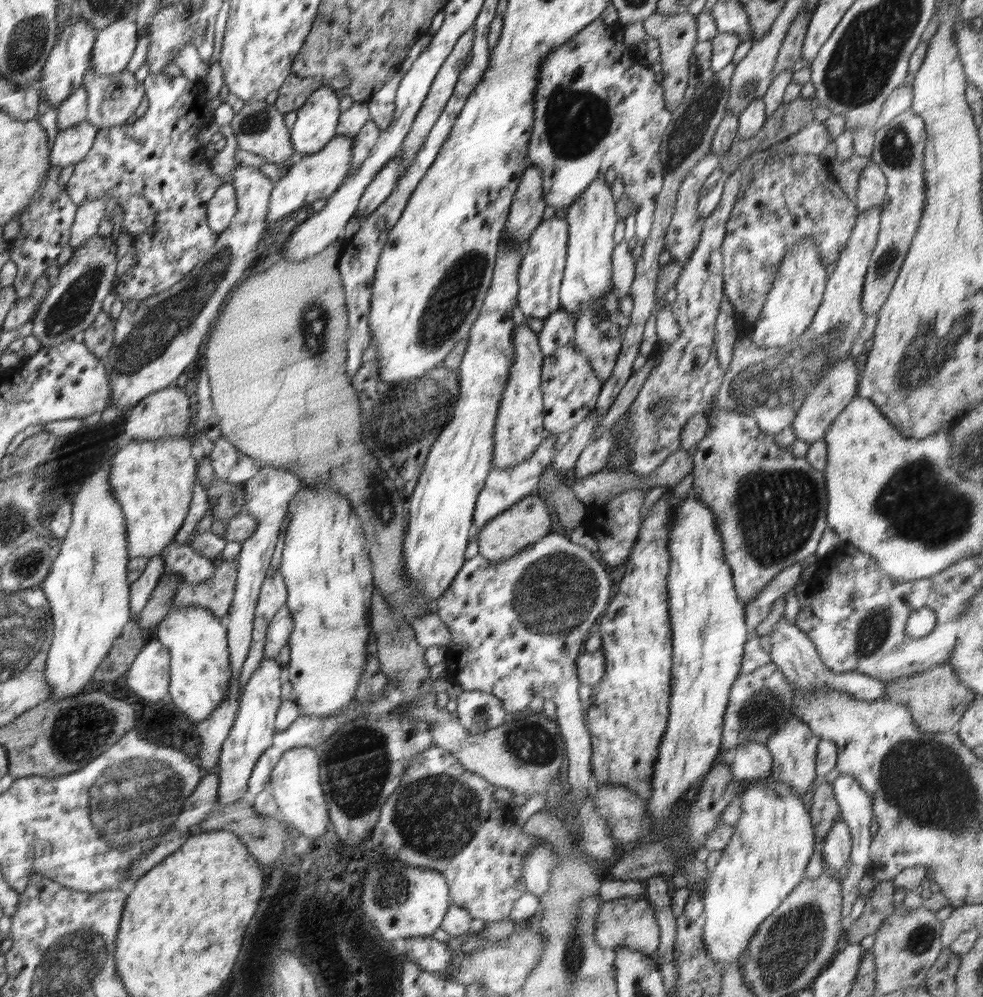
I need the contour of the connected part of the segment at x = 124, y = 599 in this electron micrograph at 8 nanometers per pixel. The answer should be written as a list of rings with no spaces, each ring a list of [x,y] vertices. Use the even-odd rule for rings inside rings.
[[[108,458],[106,464],[102,468],[96,468],[90,480],[86,480],[76,492],[72,500],[72,525],[62,540],[58,558],[52,563],[47,578],[40,586],[50,602],[51,618],[54,618],[55,624],[54,642],[51,644],[47,666],[44,669],[44,676],[47,677],[48,686],[52,690],[50,699],[64,700],[76,696],[86,684],[92,682],[94,672],[98,670],[98,666],[106,658],[130,618],[126,524],[122,508],[116,502],[111,485],[108,484],[111,468],[112,458]]]

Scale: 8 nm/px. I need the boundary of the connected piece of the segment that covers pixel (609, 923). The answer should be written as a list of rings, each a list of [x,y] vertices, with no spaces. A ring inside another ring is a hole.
[[[622,897],[602,903],[594,921],[594,940],[609,955],[618,948],[636,950],[647,956],[654,954],[659,945],[660,930],[652,904],[644,898],[635,897]]]

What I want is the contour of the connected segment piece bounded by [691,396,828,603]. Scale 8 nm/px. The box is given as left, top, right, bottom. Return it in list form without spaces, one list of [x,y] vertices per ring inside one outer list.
[[[716,396],[705,410],[707,431],[697,445],[693,458],[691,492],[704,501],[715,517],[720,532],[725,560],[732,571],[735,592],[740,602],[750,602],[766,584],[788,566],[812,558],[823,532],[828,528],[828,493],[824,471],[816,470],[805,456],[792,455],[792,447],[778,447],[774,434],[762,432],[756,417],[716,407]]]

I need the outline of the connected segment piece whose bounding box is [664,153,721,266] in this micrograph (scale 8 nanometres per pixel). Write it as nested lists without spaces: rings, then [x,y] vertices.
[[[710,153],[708,156],[702,158],[702,160],[698,160],[696,166],[685,177],[684,183],[680,185],[680,190],[678,190],[674,216],[672,216],[670,226],[666,230],[666,236],[664,236],[664,247],[670,250],[671,260],[682,262],[682,266],[686,266],[686,262],[688,262],[690,255],[692,255],[696,245],[699,243],[703,230],[705,219],[699,216],[697,208],[701,193],[704,193],[704,183],[710,174],[720,167],[720,163],[721,158],[716,153]]]

